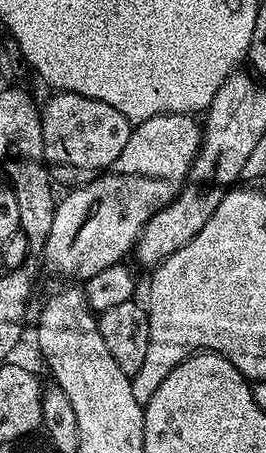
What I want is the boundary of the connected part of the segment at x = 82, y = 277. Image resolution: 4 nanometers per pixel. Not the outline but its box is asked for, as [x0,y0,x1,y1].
[44,115,202,281]

